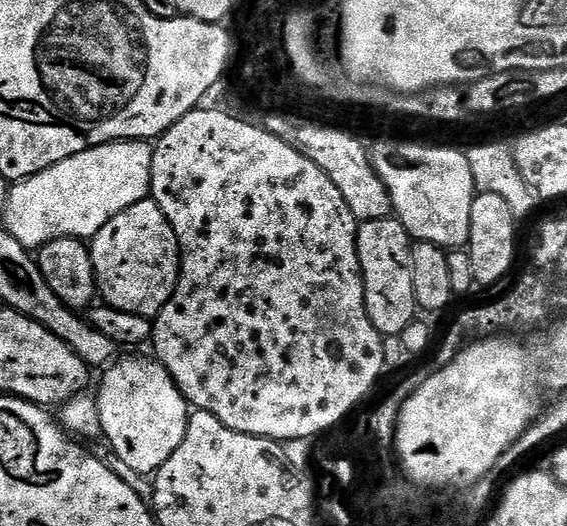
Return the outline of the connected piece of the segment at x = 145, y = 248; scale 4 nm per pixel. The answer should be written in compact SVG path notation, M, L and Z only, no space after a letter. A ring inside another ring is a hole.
M152 197L144 198L139 204L131 204L131 208L107 220L107 224L103 224L103 228L99 228L97 235L91 239L89 255L97 277L97 292L104 305L114 306L116 310L138 314L150 320L156 319L157 313L165 307L167 300L175 292L177 278L181 275L181 249L177 237L167 216L163 216L159 204Z

